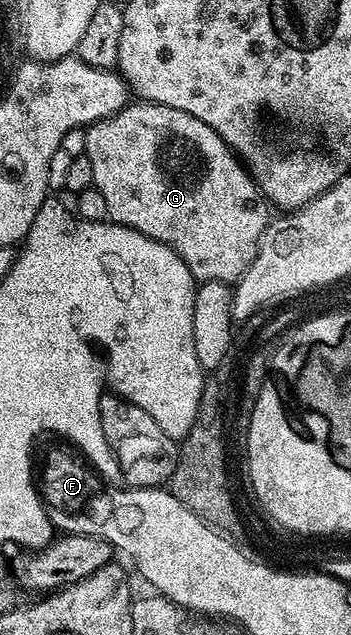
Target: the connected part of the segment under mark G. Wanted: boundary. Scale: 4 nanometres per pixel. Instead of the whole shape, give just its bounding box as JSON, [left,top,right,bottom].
[86,103,270,283]

